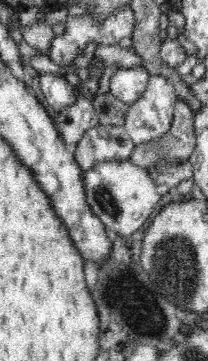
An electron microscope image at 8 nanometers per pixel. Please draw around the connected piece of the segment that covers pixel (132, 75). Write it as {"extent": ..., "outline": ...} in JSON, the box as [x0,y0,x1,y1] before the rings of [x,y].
{"extent":[109,67,151,105],"outline":[[[144,67],[122,68],[110,77],[109,92],[120,101],[132,105],[142,97],[151,74]]]}

